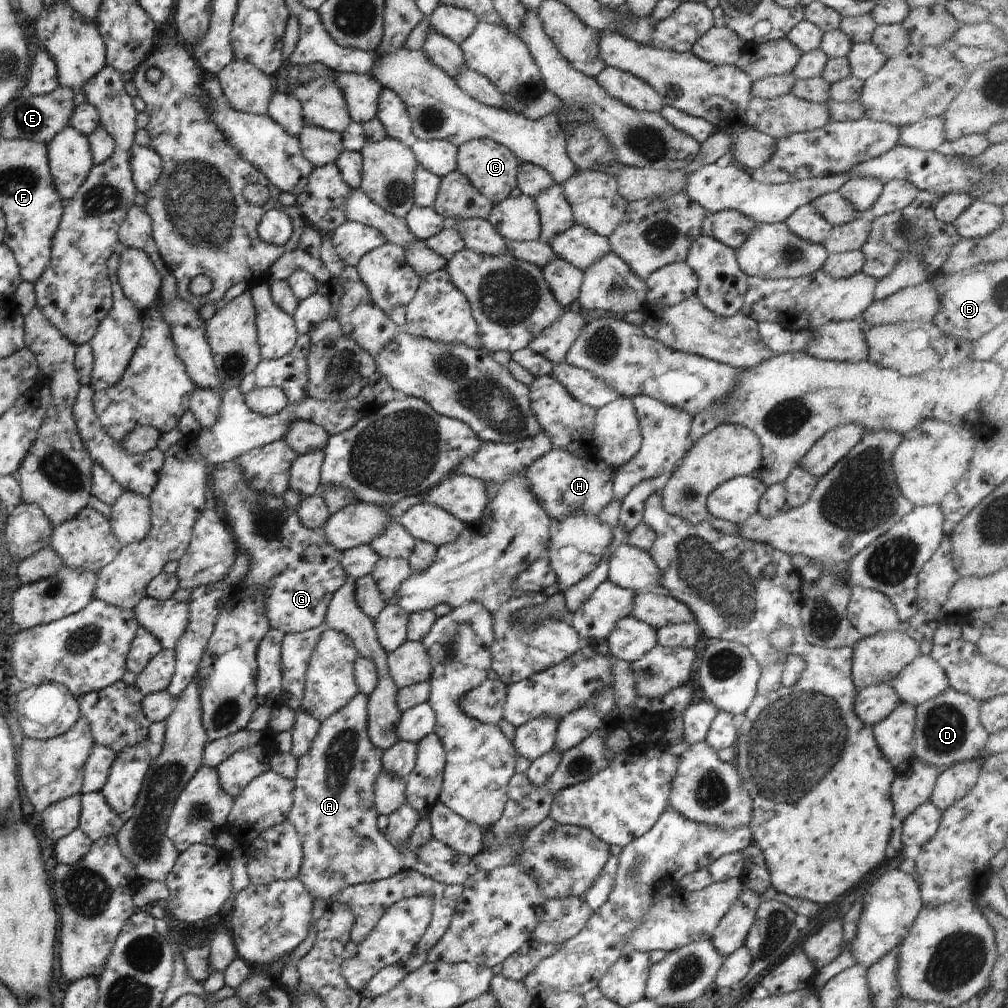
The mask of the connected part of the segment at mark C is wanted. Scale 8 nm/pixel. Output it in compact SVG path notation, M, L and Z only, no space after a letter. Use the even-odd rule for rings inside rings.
M473 139L469 142L460 144L457 147L457 170L464 175L467 180L484 196L488 198L492 204L500 203L502 200L510 197L510 193L517 187L518 170L520 167L520 160L512 154L506 146L494 142L494 140Z

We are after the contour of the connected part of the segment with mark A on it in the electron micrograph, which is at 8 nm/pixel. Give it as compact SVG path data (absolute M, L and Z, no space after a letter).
M358 692L344 708L340 708L340 710L336 710L328 720L324 720L321 723L320 730L318 730L318 734L316 734L316 738L314 738L314 742L312 742L312 746L310 746L310 750L304 754L304 756L300 756L300 758L296 759L296 764L298 764L298 768L296 768L296 776L294 776L294 804L289 813L289 822L296 828L296 832L298 832L298 836L300 836L300 842L302 842L303 849L303 862L300 868L300 874L298 874L297 880L300 880L306 886L306 890L310 892L311 898L316 900L316 898L320 898L320 900L324 900L327 902L334 896L334 894L338 894L338 892L342 892L344 888L348 886L353 886L361 883L370 883L370 882L378 882L378 880L383 880L386 878L390 878L390 876L395 876L399 874L404 869L404 862L402 862L402 854L398 852L398 850L394 849L390 842L387 842L383 834L380 833L380 830L377 828L377 819L379 817L378 812L376 812L376 808L374 808L374 782L376 782L376 776L380 774L382 769L381 759L383 751L375 748L372 745L372 742L369 740L368 732L367 732L367 723L368 723L368 705L369 696L366 694L361 694Z

